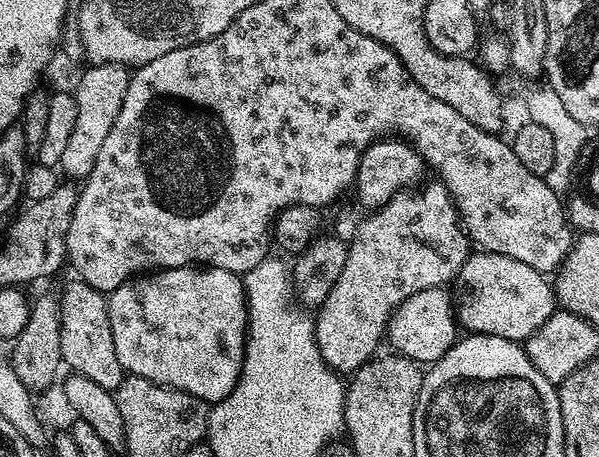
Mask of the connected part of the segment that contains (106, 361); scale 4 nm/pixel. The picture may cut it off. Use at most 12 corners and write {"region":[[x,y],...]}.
{"region":[[73,279],[60,294],[59,347],[73,373],[116,391],[106,294]]}

